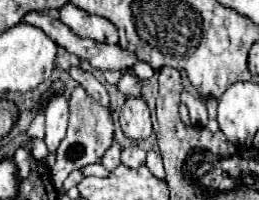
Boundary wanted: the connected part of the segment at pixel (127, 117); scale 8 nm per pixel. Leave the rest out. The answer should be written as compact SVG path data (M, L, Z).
M129 97L117 113L119 125L129 139L145 139L151 135L151 113L143 97Z

